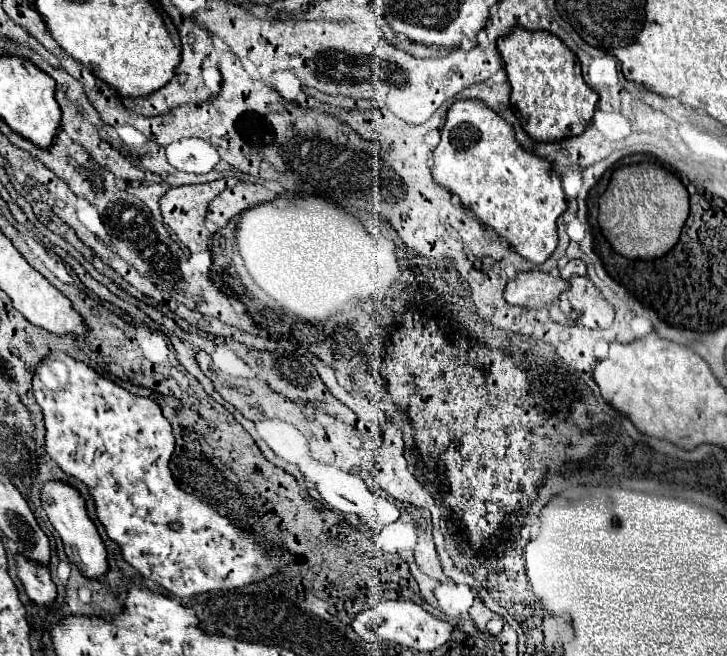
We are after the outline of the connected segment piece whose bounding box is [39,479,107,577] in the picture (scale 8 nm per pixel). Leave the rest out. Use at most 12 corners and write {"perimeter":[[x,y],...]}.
{"perimeter":[[51,479],[39,499],[65,555],[87,577],[107,573],[107,551],[85,499]]}

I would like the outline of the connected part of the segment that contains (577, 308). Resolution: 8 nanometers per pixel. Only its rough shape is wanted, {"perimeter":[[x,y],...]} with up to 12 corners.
{"perimeter":[[587,275],[569,279],[563,313],[585,327],[611,327],[615,309]]}

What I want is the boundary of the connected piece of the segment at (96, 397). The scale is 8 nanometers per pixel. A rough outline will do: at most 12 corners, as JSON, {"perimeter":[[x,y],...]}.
{"perimeter":[[49,353],[45,449],[173,595],[295,561],[175,487],[153,399]]}

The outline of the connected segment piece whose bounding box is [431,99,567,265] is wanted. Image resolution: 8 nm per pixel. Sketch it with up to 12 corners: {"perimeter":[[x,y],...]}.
{"perimeter":[[483,101],[447,111],[433,177],[541,265],[553,165]]}

